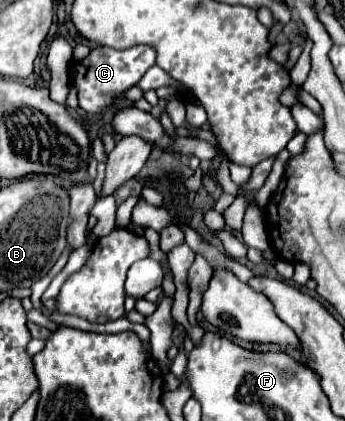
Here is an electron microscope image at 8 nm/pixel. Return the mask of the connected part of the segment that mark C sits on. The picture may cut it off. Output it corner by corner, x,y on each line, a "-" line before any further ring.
135,45
123,51
111,47
95,47
83,61
73,61
69,65
71,85
77,89
79,107
85,113
99,115
115,105
115,101
123,99
123,93
137,85
137,81
145,75
149,67
155,65
155,51
149,45

